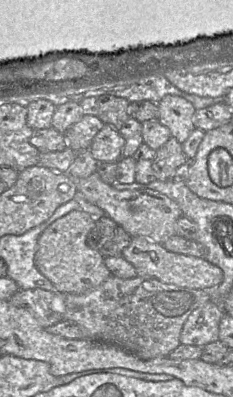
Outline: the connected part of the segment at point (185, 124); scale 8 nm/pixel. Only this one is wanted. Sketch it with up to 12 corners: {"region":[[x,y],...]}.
{"region":[[167,95],[159,122],[183,144],[195,129],[193,104]]}

